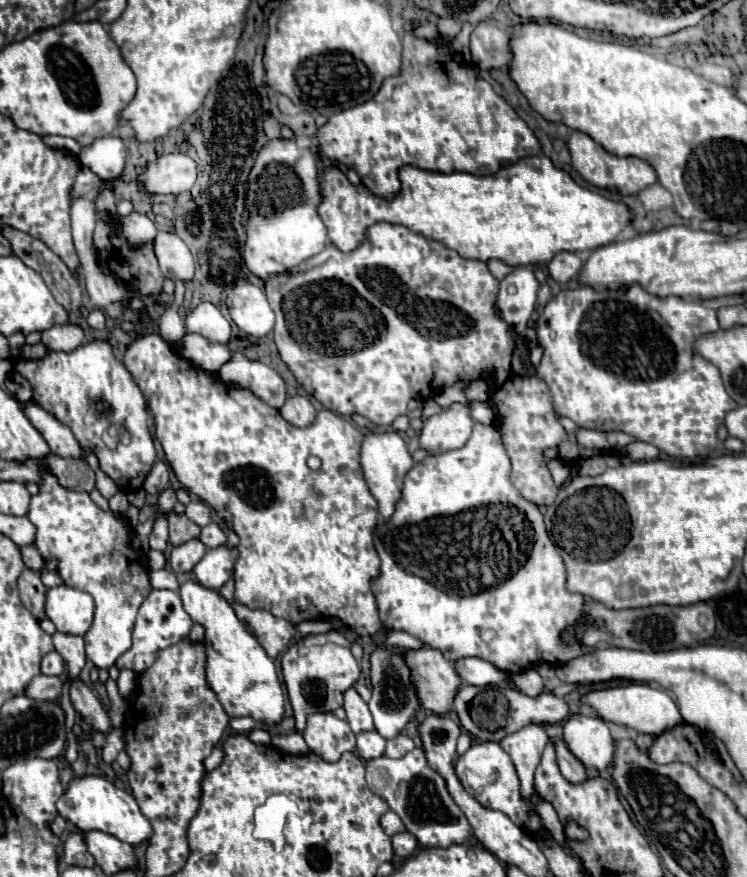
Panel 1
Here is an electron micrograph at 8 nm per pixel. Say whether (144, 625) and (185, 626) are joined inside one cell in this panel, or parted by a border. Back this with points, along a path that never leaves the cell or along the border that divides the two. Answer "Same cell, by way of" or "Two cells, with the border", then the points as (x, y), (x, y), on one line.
Same cell, by way of (143, 630), (158, 629)

